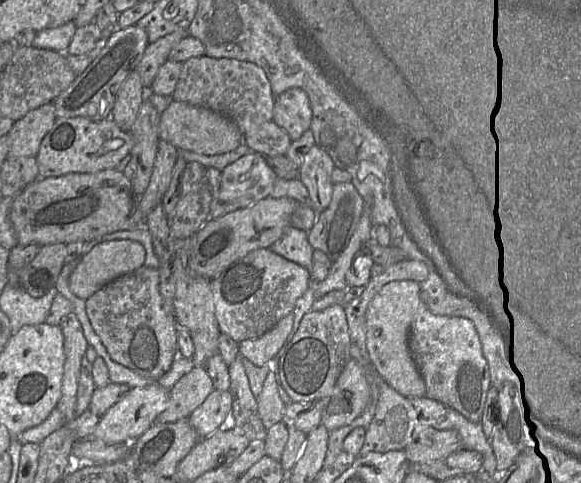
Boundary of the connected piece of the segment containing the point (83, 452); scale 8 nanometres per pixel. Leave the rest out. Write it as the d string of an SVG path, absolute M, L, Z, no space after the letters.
M89 436L75 441L71 454L79 459L93 461L97 465L107 465L125 459L131 452L132 443L107 444Z

